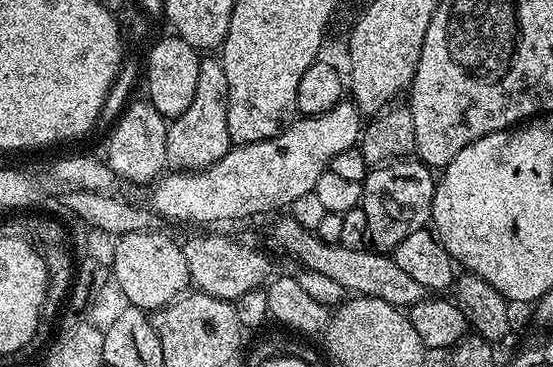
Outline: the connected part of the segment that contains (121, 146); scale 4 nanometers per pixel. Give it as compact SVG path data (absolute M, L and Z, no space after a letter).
M140 99L127 106L116 118L111 126L112 134L108 137L108 157L106 164L111 172L121 177L124 181L133 181L136 185L144 185L147 181L155 182L161 176L160 168L166 165L166 135L168 134L169 122L163 117L154 106L149 105L147 100Z

